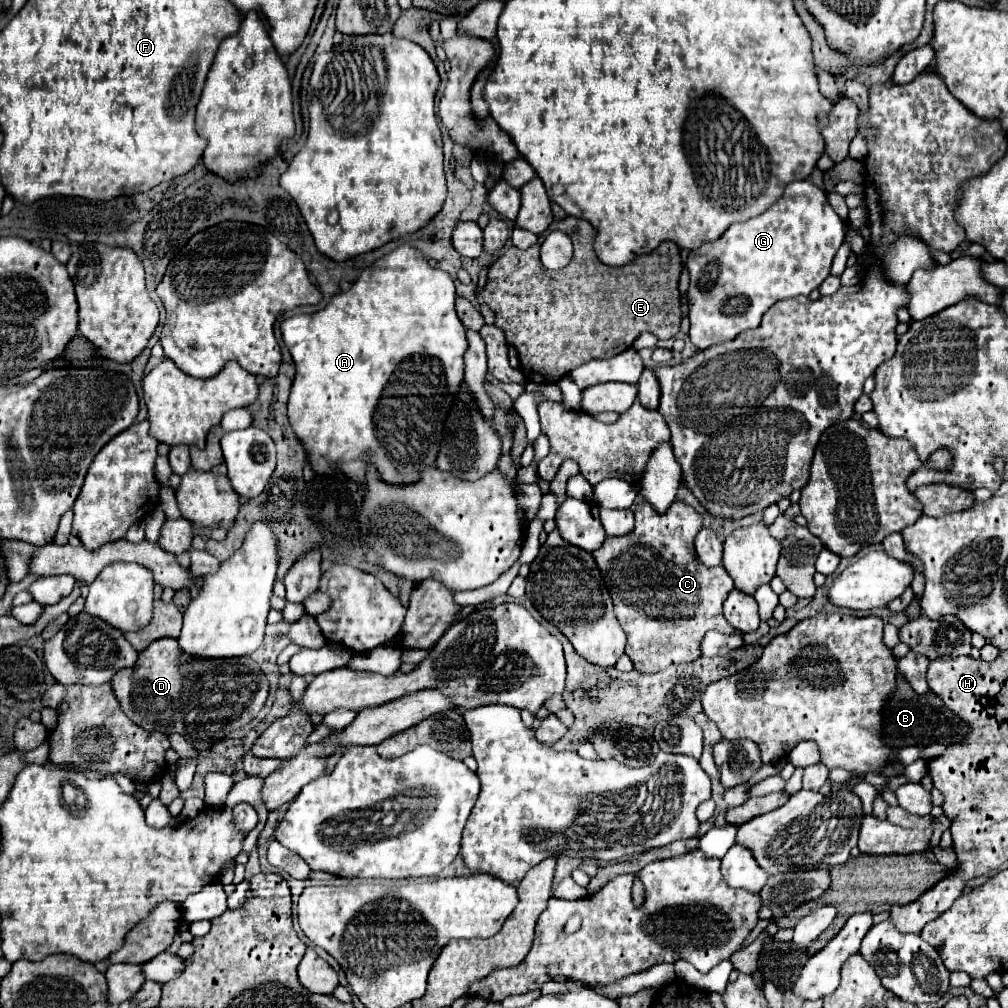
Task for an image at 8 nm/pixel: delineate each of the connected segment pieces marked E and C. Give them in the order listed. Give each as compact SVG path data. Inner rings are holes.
M568 216L566 220L554 222L542 238L546 238L552 230L562 230L572 238L574 256L570 264L558 272L550 272L540 262L540 242L530 246L528 250L520 250L516 246L506 248L506 252L490 266L488 284L476 296L478 302L486 302L496 312L496 326L504 330L508 344L512 344L520 358L520 370L528 378L528 382L536 384L554 384L562 376L566 376L576 366L586 364L594 358L610 358L626 348L642 332L652 332L658 340L674 338L680 330L680 290L678 276L682 272L680 250L674 242L662 242L650 254L642 254L634 258L626 266L606 266L596 256L592 242L596 238L596 230L590 222Z
M642 500L636 506L634 514L636 514L634 530L626 536L606 538L604 544L592 552L592 556L596 558L596 564L604 574L604 582L614 602L614 614L628 636L626 644L628 658L634 662L636 670L652 674L672 664L696 660L700 656L700 640L708 630L718 630L722 634L736 632L722 614L722 602L726 594L734 588L734 581L722 566L706 568L700 562L694 550L694 538L700 532L704 518L690 504L674 500L664 514L658 514L658 510L650 502Z

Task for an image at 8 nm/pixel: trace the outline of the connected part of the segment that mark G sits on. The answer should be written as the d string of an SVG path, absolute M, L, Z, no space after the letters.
M808 180L790 182L784 194L770 206L764 214L754 216L746 222L732 224L718 240L704 242L696 248L686 262L690 272L688 298L688 318L690 318L690 340L698 350L714 344L724 344L734 340L740 332L760 326L762 314L778 300L808 296L816 290L828 276L834 254L844 242L844 222L828 206L826 194Z

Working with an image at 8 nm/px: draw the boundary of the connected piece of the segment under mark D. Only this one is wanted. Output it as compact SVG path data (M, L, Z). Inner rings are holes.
M176 638L152 642L140 652L134 666L114 674L112 688L132 722L162 734L184 734L198 752L252 722L268 696L268 680L252 658L188 656L182 654Z

